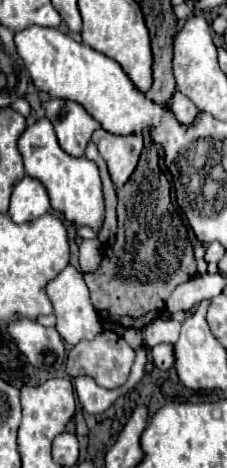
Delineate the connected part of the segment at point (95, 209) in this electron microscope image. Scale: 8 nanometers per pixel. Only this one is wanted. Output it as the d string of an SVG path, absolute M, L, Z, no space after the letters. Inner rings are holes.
M46 117L38 119L36 123L28 125L22 131L22 135L18 137L18 151L24 159L26 175L42 181L42 185L46 187L54 211L60 211L72 223L86 225L92 229L102 227L104 209L102 209L102 181L98 175L98 167L86 157L68 155L58 145L54 127Z

